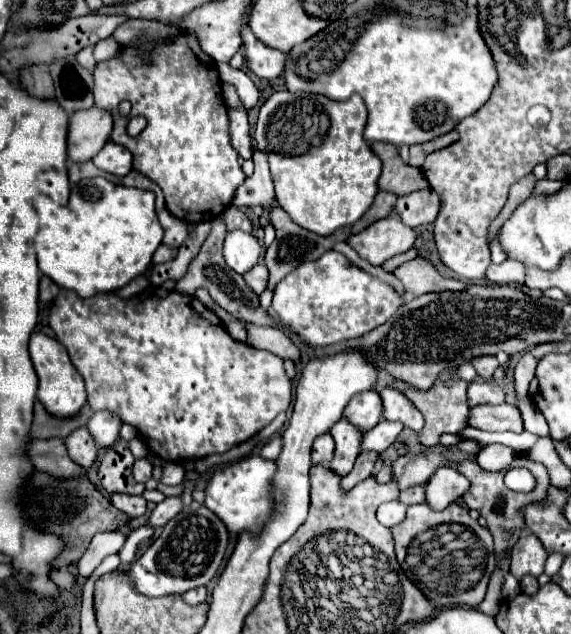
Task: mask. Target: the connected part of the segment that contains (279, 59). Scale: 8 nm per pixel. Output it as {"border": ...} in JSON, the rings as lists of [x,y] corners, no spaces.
{"border":[[[246,23],[242,29],[242,41],[244,41],[244,53],[246,53],[246,67],[254,75],[262,79],[276,79],[284,71],[286,55],[256,39],[256,35],[252,35]]]}

